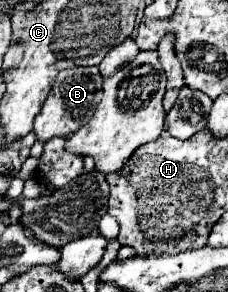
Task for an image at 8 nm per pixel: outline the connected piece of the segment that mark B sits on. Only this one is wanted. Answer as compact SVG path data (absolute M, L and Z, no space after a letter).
M74 67L58 73L54 89L50 91L42 113L34 121L34 135L40 143L52 137L70 137L90 121L102 99L102 75L98 67Z

